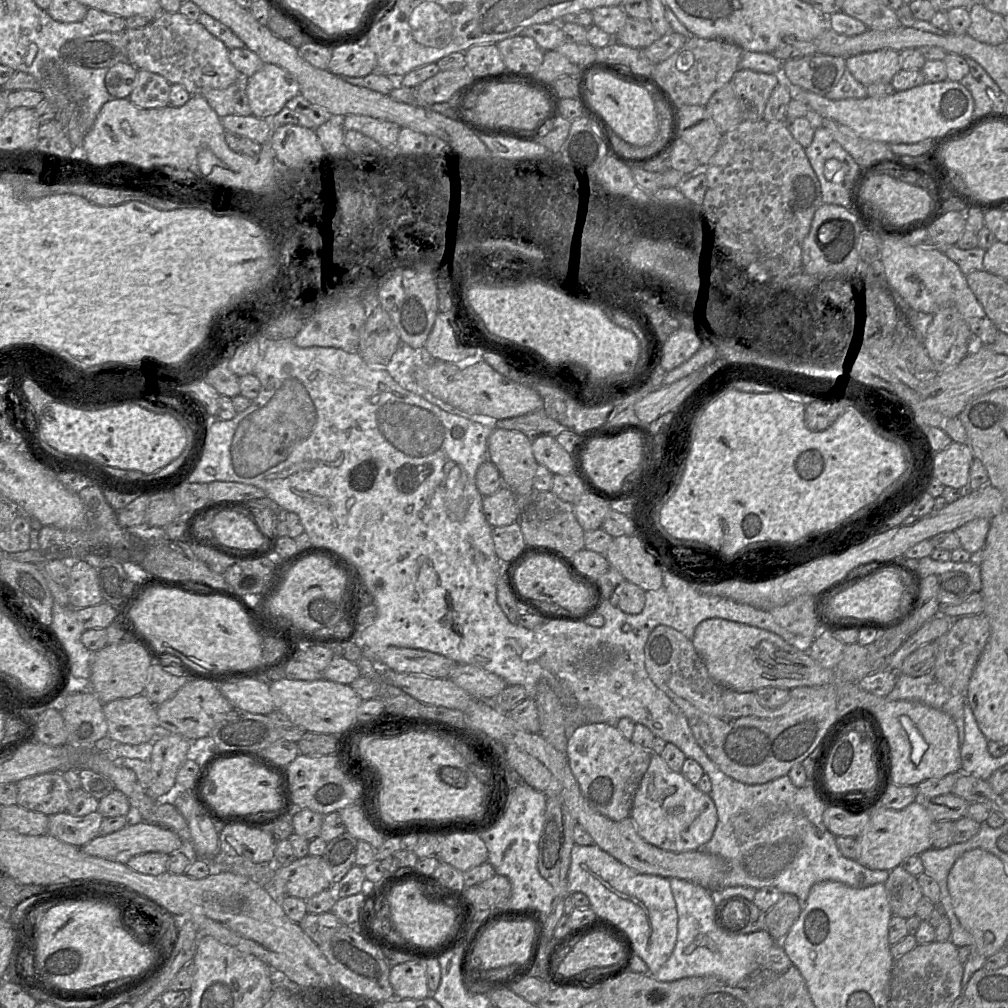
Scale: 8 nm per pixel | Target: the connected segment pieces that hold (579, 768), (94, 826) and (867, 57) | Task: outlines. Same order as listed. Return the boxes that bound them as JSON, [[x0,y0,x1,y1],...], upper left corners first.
[[566,723,652,821],[48,811,103,847],[846,49,901,86]]

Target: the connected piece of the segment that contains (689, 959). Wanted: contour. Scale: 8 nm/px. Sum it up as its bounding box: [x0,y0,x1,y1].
[654,878,793,987]

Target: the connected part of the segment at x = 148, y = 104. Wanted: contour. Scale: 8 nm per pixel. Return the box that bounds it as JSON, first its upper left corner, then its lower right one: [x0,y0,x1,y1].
[128,70,171,108]

